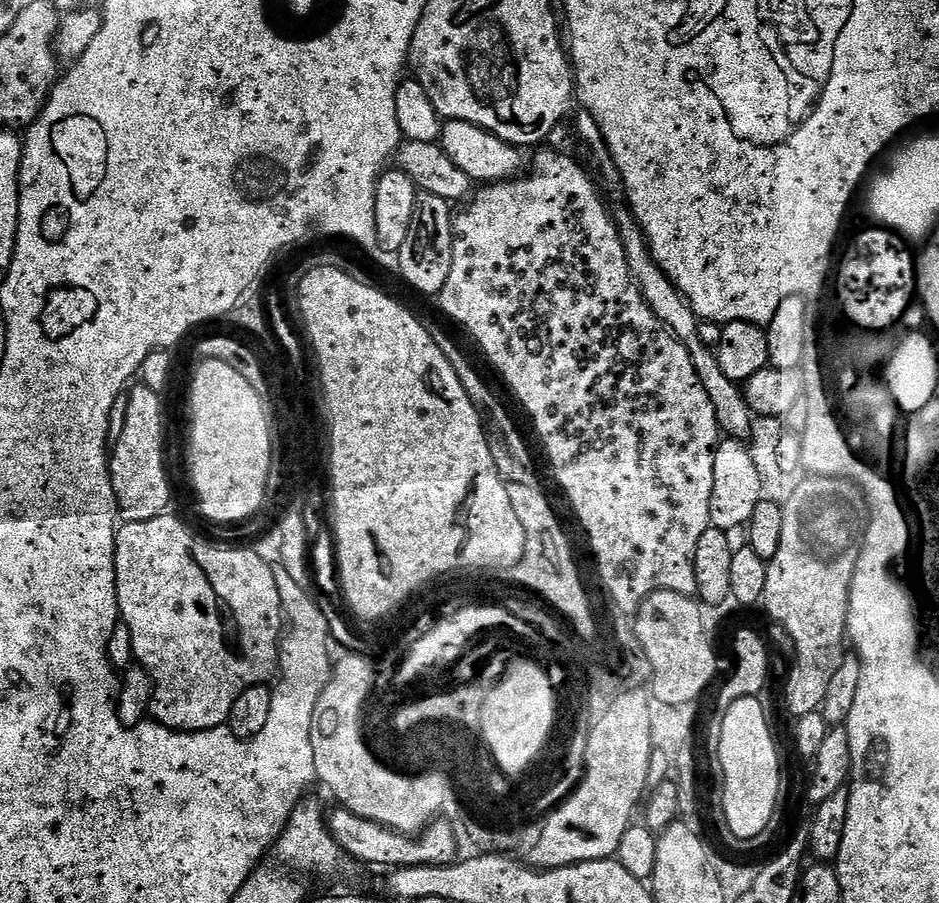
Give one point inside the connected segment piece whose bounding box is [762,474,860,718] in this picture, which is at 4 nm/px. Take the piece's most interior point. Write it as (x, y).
(811, 600)

